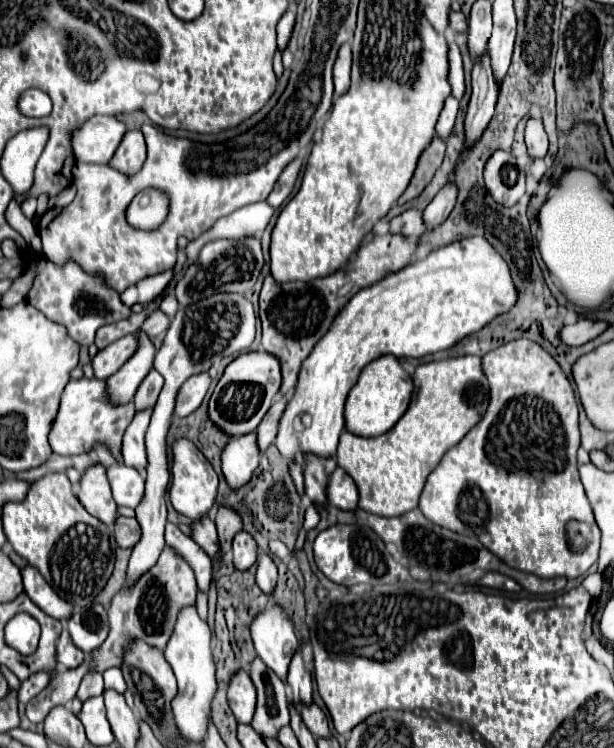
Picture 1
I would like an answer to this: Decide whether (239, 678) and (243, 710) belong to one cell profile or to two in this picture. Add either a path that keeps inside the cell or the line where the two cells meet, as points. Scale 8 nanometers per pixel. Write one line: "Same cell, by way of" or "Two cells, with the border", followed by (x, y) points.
Same cell, by way of (248, 694)

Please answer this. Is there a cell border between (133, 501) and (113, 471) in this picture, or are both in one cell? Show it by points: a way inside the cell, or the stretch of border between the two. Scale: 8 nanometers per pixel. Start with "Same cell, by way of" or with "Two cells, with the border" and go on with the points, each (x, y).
Same cell, by way of (126, 499)

